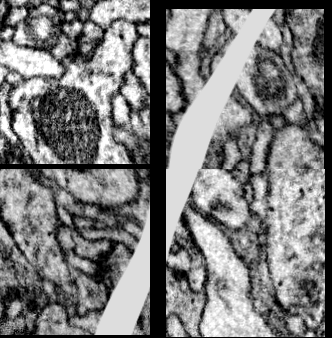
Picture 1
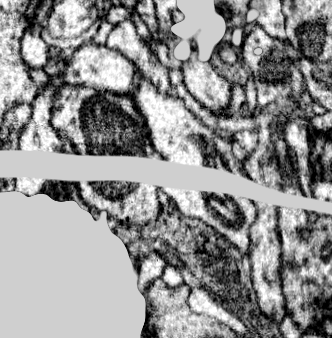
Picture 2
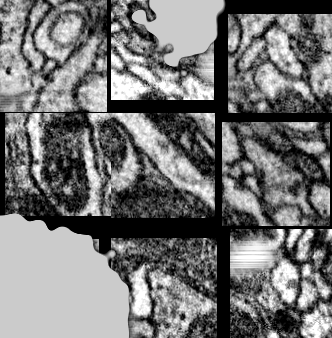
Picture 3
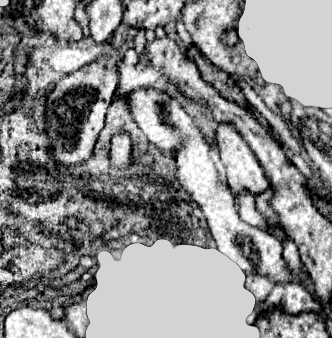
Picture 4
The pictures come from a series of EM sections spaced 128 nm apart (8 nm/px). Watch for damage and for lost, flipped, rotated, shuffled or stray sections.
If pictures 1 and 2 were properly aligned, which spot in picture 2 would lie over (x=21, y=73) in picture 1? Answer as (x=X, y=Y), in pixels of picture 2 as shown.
(x=50, y=69)

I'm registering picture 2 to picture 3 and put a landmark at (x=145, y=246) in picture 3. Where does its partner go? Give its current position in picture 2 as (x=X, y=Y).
(x=147, y=249)

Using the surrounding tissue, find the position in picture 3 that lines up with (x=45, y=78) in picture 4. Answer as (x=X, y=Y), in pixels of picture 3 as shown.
(x=23, y=106)

